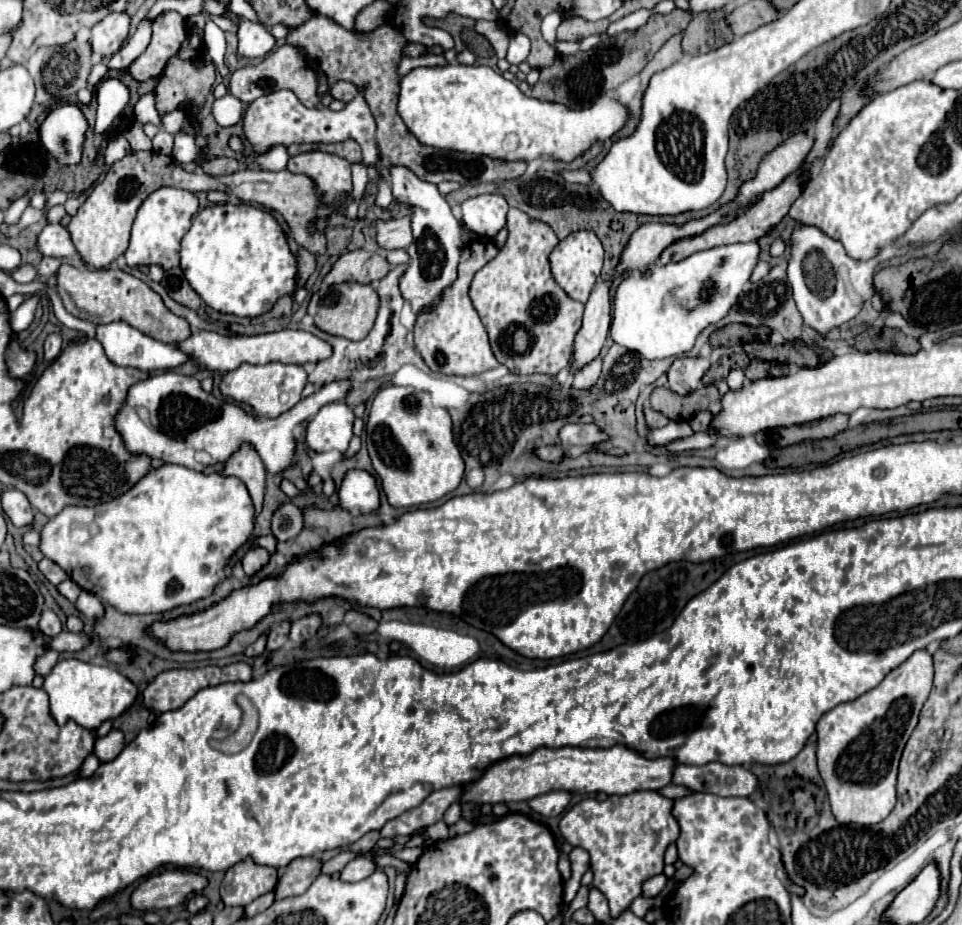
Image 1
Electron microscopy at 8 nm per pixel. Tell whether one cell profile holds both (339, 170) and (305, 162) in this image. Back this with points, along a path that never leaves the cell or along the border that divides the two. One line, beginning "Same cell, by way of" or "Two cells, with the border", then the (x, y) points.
Same cell, by way of (321, 166)

